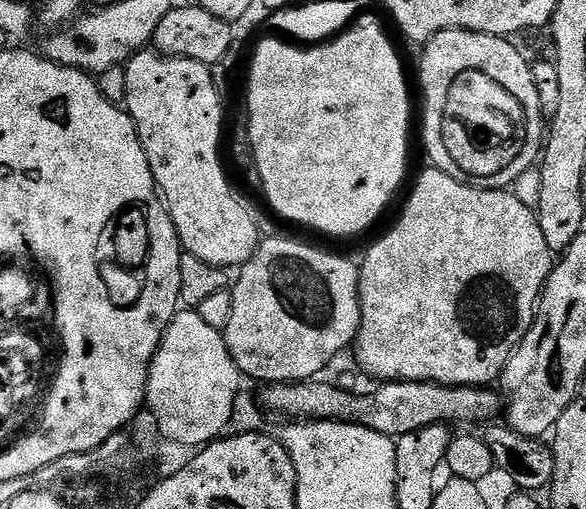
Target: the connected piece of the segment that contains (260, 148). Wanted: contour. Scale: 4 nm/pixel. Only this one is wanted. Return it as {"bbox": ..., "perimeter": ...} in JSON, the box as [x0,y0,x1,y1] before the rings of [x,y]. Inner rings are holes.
{"bbox":[246,24,410,236],"perimeter":[[[365,24],[363,28],[357,28],[351,36],[345,38],[336,37],[330,40],[329,44],[321,48],[321,50],[313,51],[310,47],[304,50],[283,50],[282,44],[266,44],[264,47],[255,47],[254,51],[254,80],[250,80],[246,84],[246,116],[250,119],[250,129],[248,135],[250,138],[250,149],[254,151],[254,166],[256,176],[262,179],[262,188],[266,191],[266,200],[283,216],[286,220],[295,220],[298,224],[307,224],[310,228],[315,228],[318,232],[327,232],[330,236],[354,236],[357,232],[366,232],[378,219],[382,216],[382,211],[390,204],[390,199],[394,196],[394,191],[402,184],[402,179],[406,176],[406,151],[410,148],[410,92],[406,89],[406,76],[402,73],[402,60],[398,57],[398,48],[387,46],[386,40],[378,33],[378,28],[369,28]]]}

